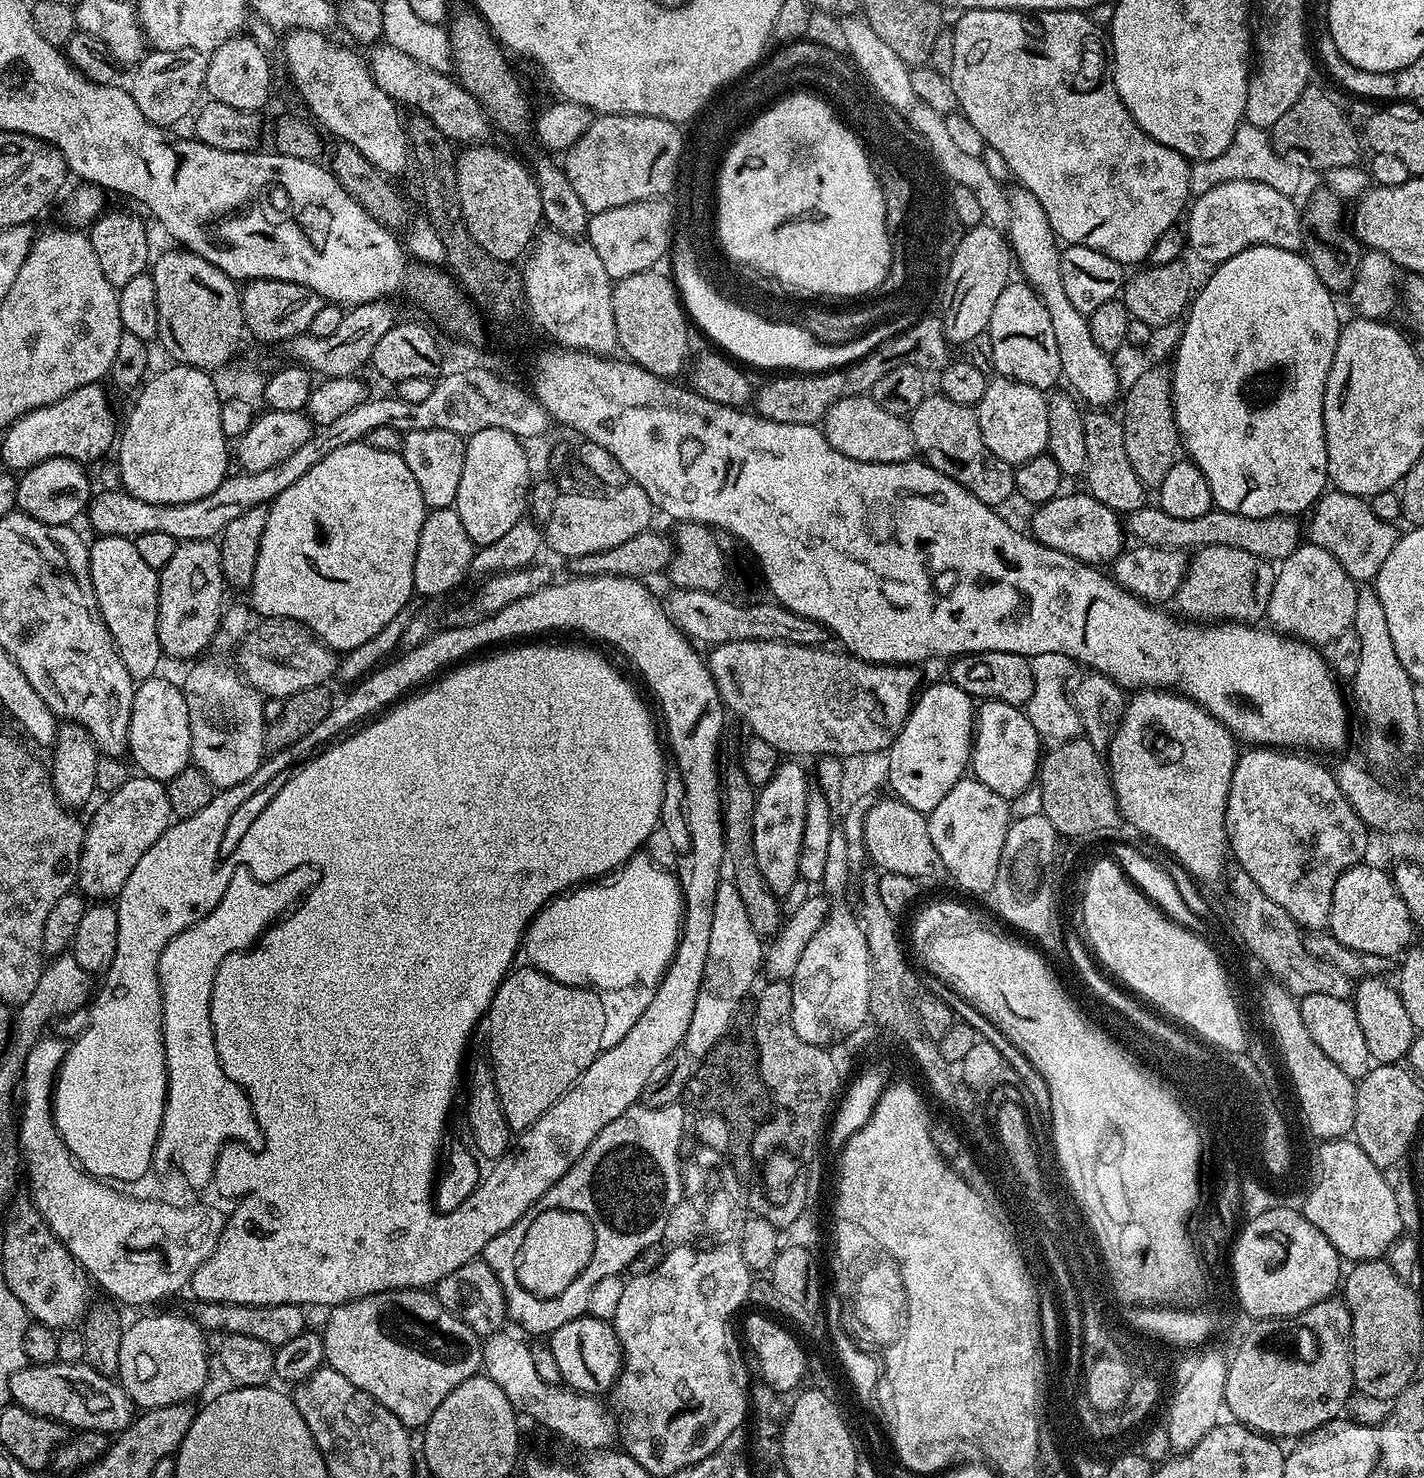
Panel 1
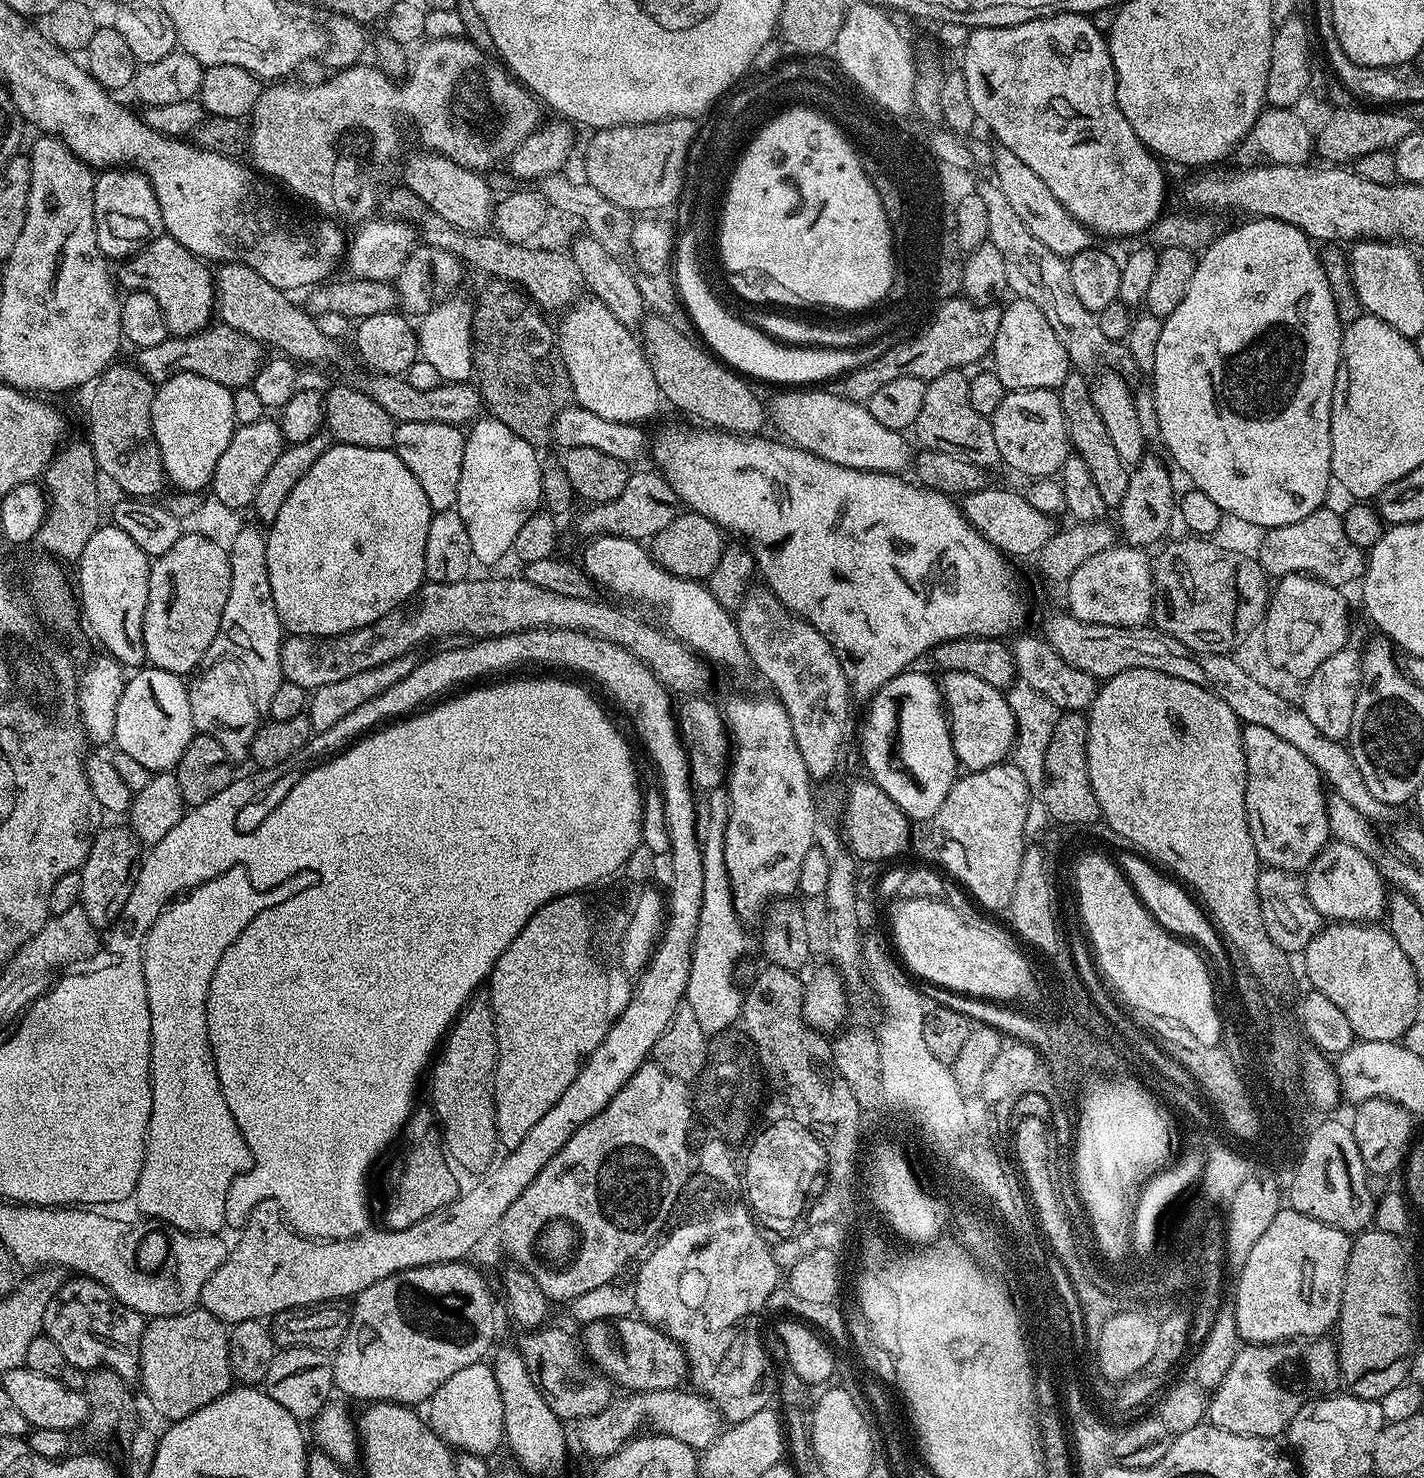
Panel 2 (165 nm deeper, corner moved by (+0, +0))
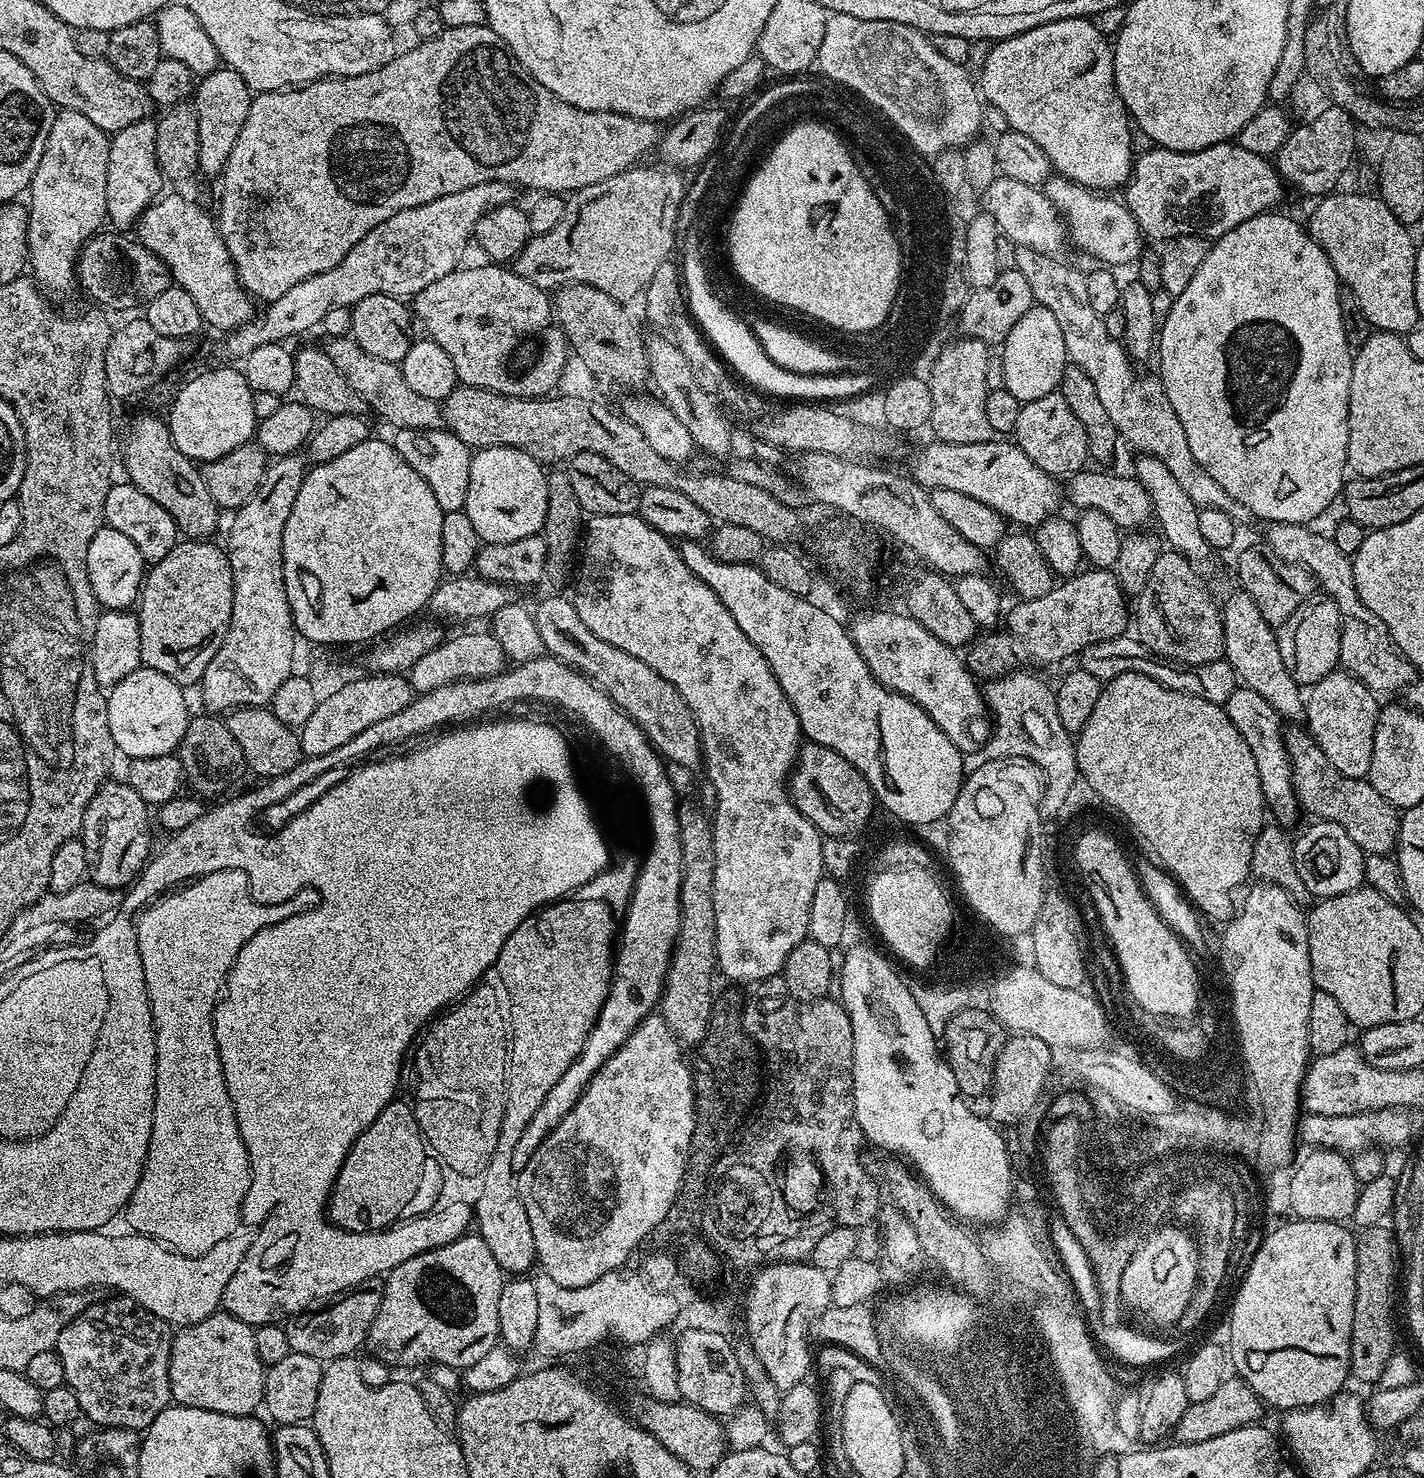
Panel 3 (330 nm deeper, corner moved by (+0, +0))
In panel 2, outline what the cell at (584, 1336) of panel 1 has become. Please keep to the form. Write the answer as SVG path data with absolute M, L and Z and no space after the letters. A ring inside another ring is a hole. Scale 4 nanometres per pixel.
M640 1318L621 1319L615 1325L616 1332L611 1326L613 1325L608 1322L589 1323L584 1328L583 1347L586 1352L588 1347L587 1355L617 1385L620 1383L626 1388L624 1390L635 1390L637 1393L681 1387L680 1379L683 1376L685 1379L686 1376L686 1357L683 1347L677 1341L670 1339L665 1332L657 1330L654 1325L644 1323Z

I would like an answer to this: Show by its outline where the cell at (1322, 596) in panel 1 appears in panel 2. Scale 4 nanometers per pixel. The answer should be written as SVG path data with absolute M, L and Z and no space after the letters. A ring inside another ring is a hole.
M1314 576L1279 577L1271 589L1268 610L1262 621L1269 662L1286 675L1297 676L1304 682L1318 670L1318 666L1322 666L1322 662L1326 662L1326 658L1345 648L1349 640L1348 600L1344 595L1341 589Z

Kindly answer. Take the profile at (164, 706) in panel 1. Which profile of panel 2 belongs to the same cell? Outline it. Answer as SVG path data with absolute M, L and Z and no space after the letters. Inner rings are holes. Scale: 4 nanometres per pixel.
M151 666L141 667L133 676L136 677L133 680L131 677L125 683L124 698L118 702L118 718L116 719L116 735L114 737L115 747L119 751L130 754L135 761L142 762L142 765L146 766L152 774L175 769L194 735L188 685L173 672Z

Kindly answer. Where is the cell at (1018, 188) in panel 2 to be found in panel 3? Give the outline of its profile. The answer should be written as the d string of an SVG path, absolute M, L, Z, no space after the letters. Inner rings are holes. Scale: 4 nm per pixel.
M1061 175L1049 177L1042 186L1042 191L1060 213L1065 223L1069 239L1088 255L1098 258L1099 263L1114 268L1135 263L1144 250L1144 235L1137 220L1130 214L1121 199L1108 198L1091 189L1082 187Z

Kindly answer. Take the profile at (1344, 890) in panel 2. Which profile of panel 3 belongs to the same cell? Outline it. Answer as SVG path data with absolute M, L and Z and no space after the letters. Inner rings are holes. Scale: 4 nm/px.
M1329 820L1312 822L1300 837L1298 835L1295 837L1292 849L1298 878L1302 878L1309 897L1323 898L1346 894L1364 884L1366 854L1354 842L1354 838L1350 838L1350 834L1346 834L1346 830L1342 830L1342 826L1334 822Z

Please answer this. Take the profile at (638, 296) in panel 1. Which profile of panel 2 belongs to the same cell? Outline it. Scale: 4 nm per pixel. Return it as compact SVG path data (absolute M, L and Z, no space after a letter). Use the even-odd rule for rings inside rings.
M652 314L642 324L644 353L650 362L650 370L654 370L661 397L667 403L669 400L678 411L693 416L698 420L696 422L713 430L742 436L759 433L764 420L766 424L766 404L752 393L752 384L725 367L695 340L696 345L682 329L675 328L672 323L669 317Z

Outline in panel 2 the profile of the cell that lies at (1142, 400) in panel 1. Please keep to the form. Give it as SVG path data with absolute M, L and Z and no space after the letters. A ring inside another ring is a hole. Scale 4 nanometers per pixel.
M1146 454L1128 473L1128 489L1118 509L1118 532L1125 545L1143 549L1147 549L1148 544L1159 545L1165 539L1163 536L1167 534L1172 520L1174 524L1178 512L1178 492L1172 489L1169 465L1165 464L1158 457Z

